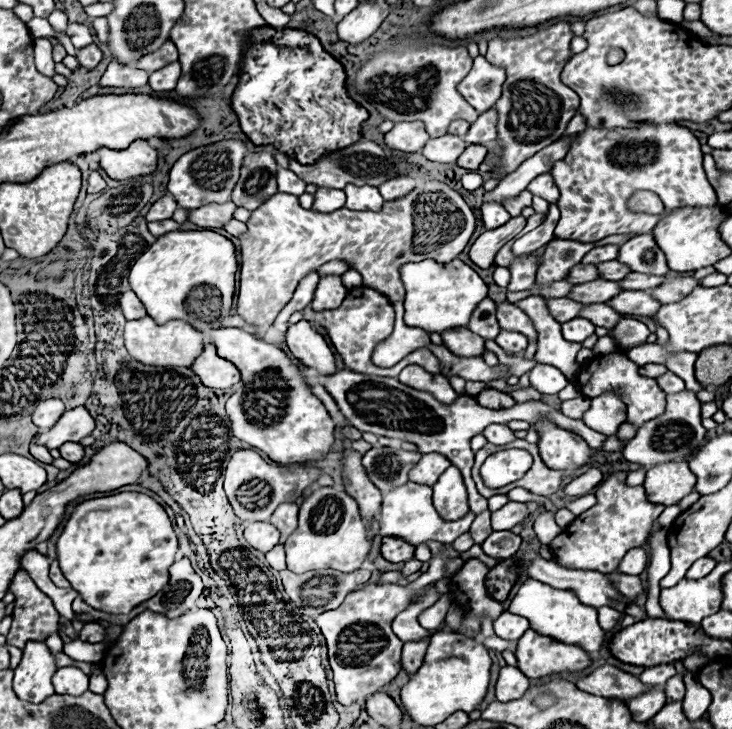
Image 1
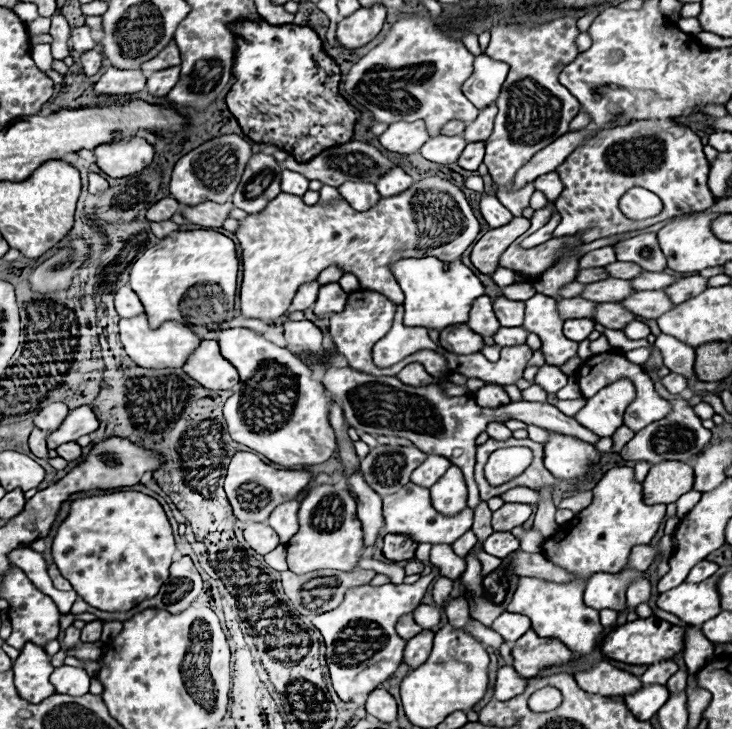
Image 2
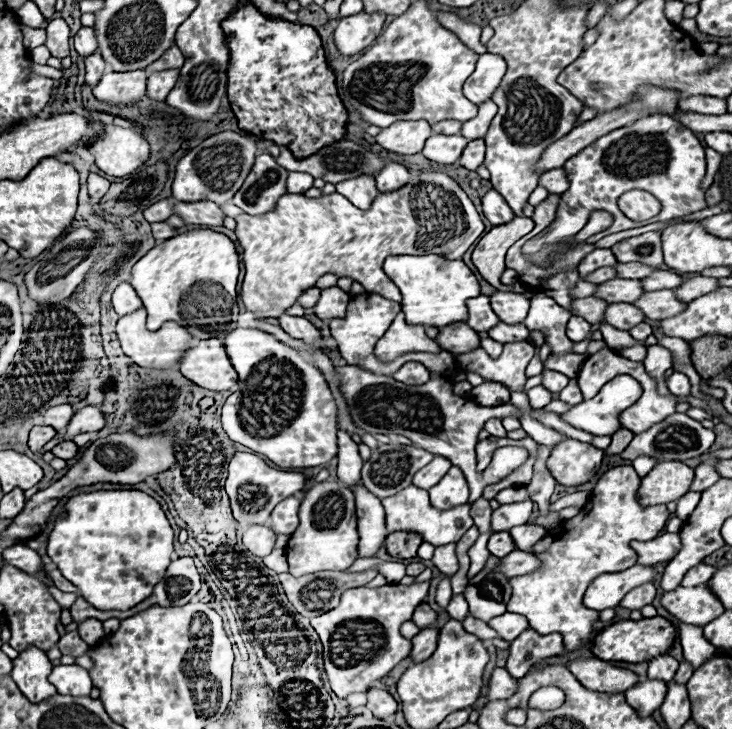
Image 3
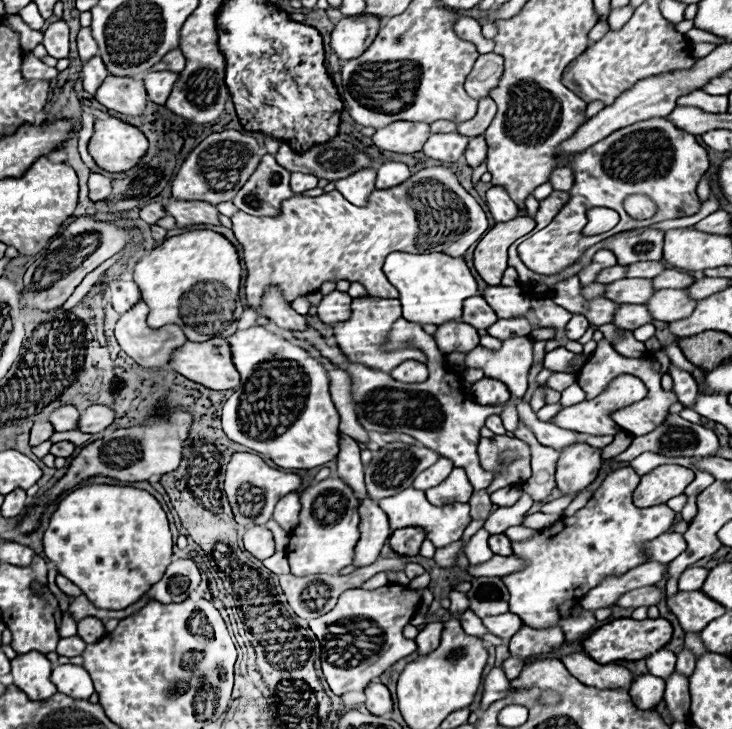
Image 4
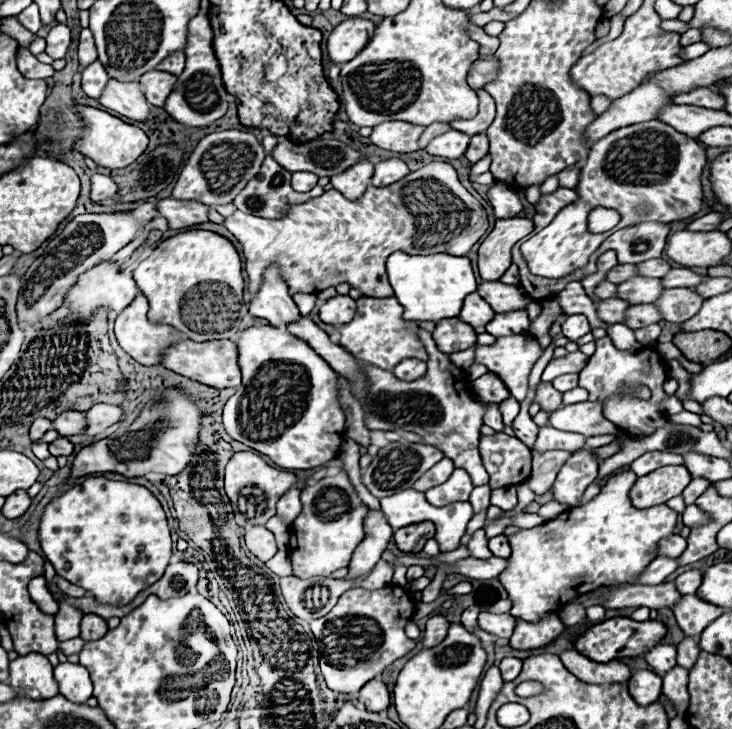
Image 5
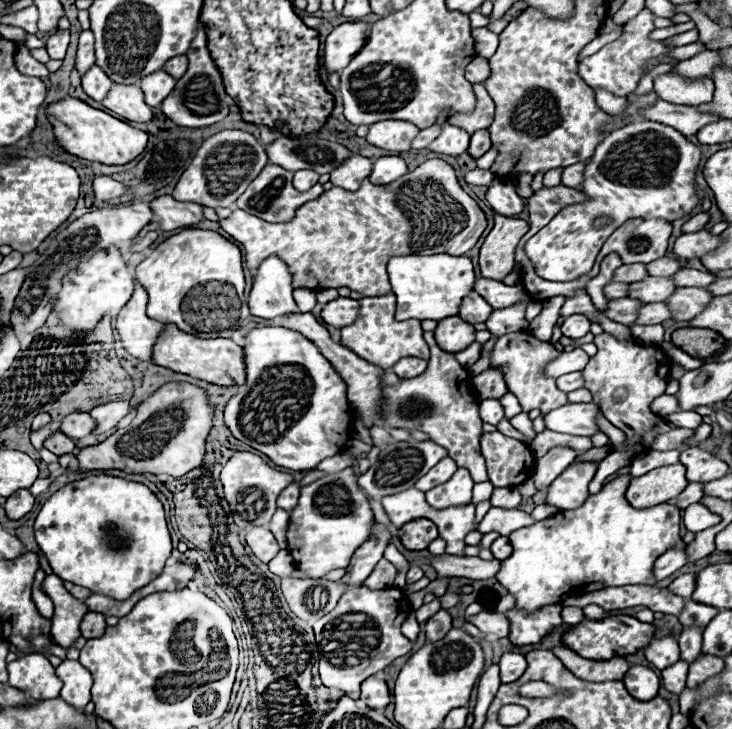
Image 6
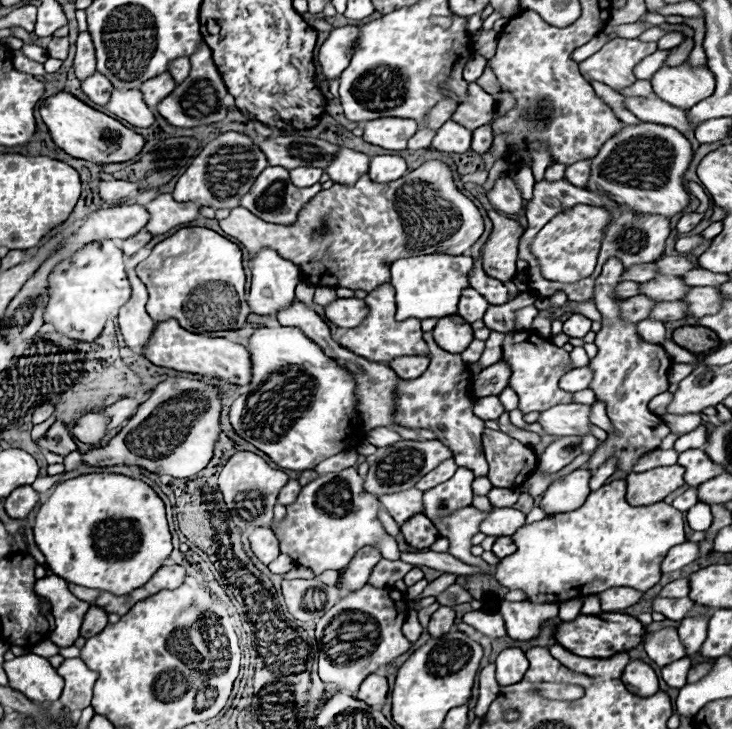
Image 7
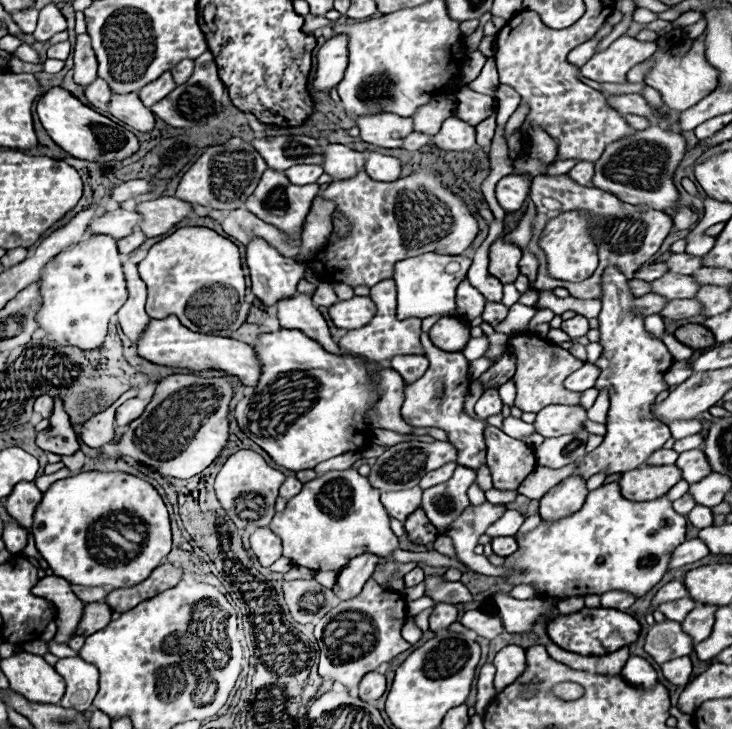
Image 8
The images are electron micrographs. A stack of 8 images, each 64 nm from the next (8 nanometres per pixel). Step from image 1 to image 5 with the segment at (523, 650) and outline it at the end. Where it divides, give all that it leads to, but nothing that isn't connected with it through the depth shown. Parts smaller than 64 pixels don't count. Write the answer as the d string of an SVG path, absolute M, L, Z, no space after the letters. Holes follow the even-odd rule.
M556 612L546 614L536 624L516 618L516 628L514 628L514 634L510 638L510 646L516 650L542 648L548 642L552 642L556 636L560 636L562 630L564 630L564 624ZM504 658L500 662L500 670L502 670L502 678L508 682L508 680L514 680L520 672L522 672L522 660L520 658Z

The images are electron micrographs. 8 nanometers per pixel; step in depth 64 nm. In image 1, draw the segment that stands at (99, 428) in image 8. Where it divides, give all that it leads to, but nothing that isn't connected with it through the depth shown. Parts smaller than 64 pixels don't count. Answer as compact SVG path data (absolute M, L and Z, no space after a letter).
M50 398L46 402L36 404L36 408L32 412L32 420L40 430L50 430L50 426L54 426L58 422L62 412L66 412L66 406L62 404L62 400Z

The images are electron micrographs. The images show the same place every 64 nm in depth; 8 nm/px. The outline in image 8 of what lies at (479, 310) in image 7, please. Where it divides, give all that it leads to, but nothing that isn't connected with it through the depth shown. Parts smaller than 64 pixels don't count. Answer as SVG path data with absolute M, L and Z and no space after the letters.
M464 280L458 286L458 294L456 294L456 314L472 320L476 316L480 316L482 306L486 304L486 298L482 298L482 294L478 290L474 290L474 286L470 286L468 280Z

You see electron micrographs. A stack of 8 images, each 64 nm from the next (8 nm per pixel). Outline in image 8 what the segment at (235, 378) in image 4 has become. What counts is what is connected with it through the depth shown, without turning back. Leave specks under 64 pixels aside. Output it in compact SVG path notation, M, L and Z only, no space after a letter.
M168 316L164 320L152 318L146 326L146 330L140 334L136 340L138 356L144 360L150 360L154 364L162 366L176 366L176 368L190 368L190 370L222 370L228 376L238 376L242 384L246 386L256 386L262 374L262 364L250 344L232 340L232 338L220 338L220 336L210 336L210 334L198 334L188 330L186 326L180 324L176 316Z

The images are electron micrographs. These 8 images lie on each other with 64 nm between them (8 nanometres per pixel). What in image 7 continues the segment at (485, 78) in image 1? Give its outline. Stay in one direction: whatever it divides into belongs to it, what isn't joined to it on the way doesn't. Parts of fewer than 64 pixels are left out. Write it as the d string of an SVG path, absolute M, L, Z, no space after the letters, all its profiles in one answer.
M472 54L470 62L464 68L464 80L466 82L476 82L482 76L484 68L486 68L486 58L480 56L480 54Z

